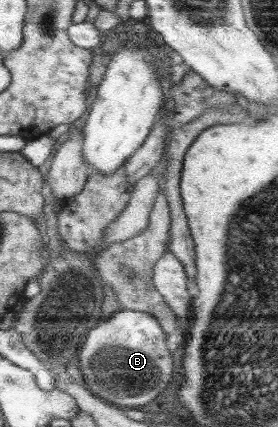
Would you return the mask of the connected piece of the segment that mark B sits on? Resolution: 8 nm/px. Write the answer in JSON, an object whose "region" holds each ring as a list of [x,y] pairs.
{"region":[[[124,309],[119,314],[111,316],[109,320],[101,322],[97,328],[93,328],[85,339],[85,344],[79,352],[80,370],[84,374],[82,385],[89,388],[95,396],[113,402],[115,407],[131,409],[149,404],[165,390],[171,380],[173,357],[166,346],[166,334],[154,316],[141,311]]]}

